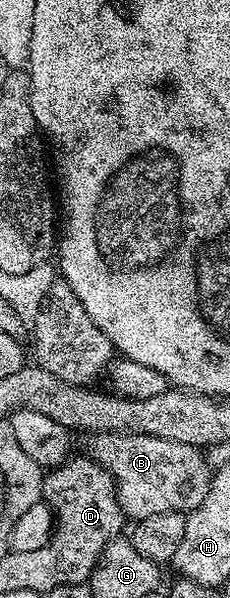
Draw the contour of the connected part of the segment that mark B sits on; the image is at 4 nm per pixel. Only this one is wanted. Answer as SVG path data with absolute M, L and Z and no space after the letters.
M127 432L119 441L106 439L92 454L113 478L114 492L123 514L130 519L141 519L161 513L185 513L198 509L208 495L212 465L202 458L203 450L197 445L176 443L153 437L147 433Z

